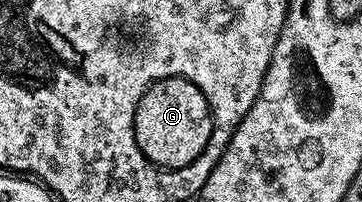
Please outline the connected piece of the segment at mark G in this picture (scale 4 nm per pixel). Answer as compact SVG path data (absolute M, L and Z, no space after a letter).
M168 77L151 83L134 113L134 135L139 153L155 166L178 170L197 161L214 134L210 102L198 86L186 78Z

